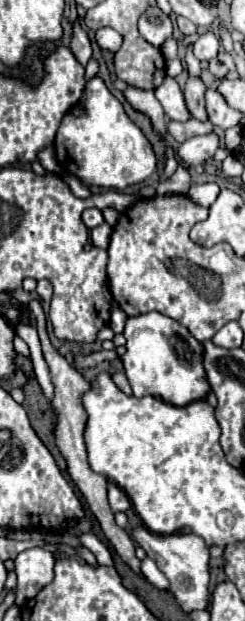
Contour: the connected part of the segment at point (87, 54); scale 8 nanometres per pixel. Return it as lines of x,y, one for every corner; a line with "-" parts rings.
78,17
75,21
73,29
73,41
71,41
71,51
75,55
75,59
85,65
91,59
91,41
87,37
87,33
81,29
80,22
83,18

